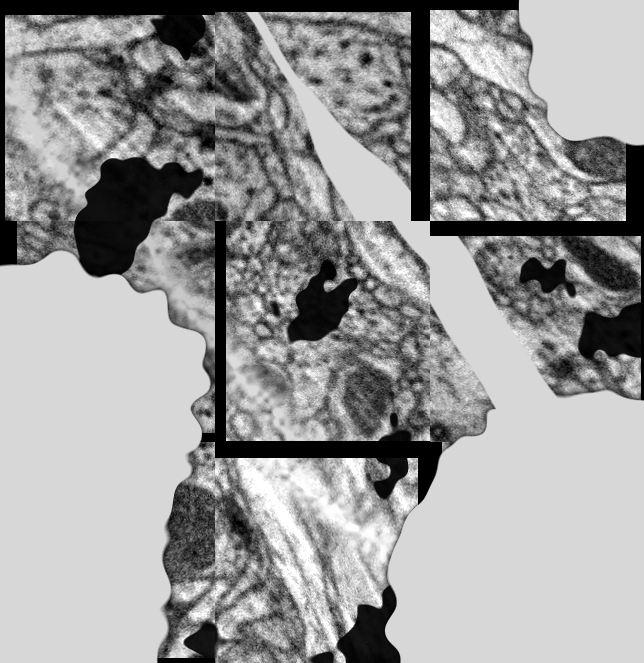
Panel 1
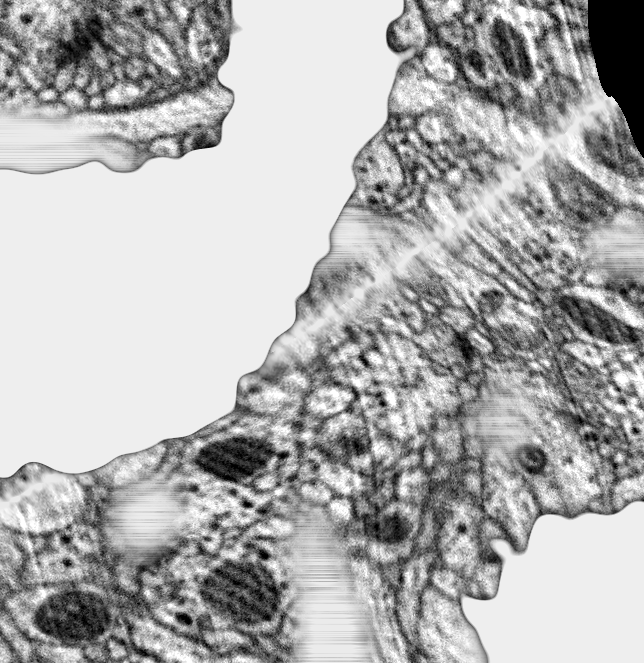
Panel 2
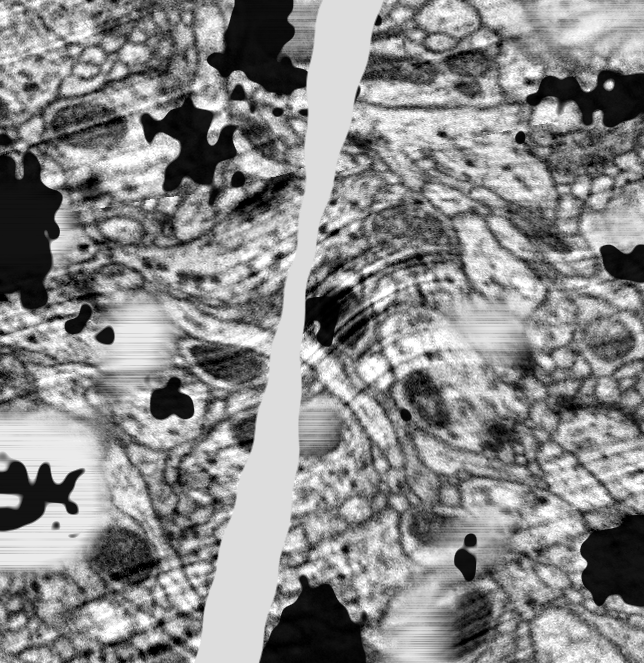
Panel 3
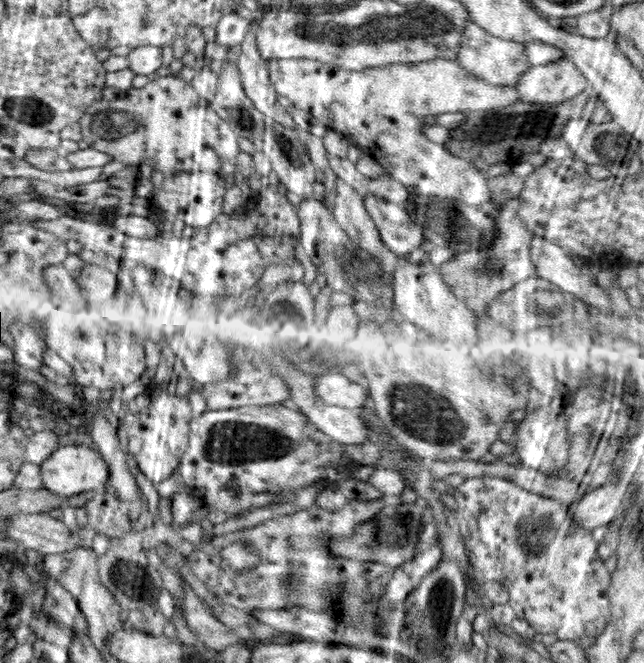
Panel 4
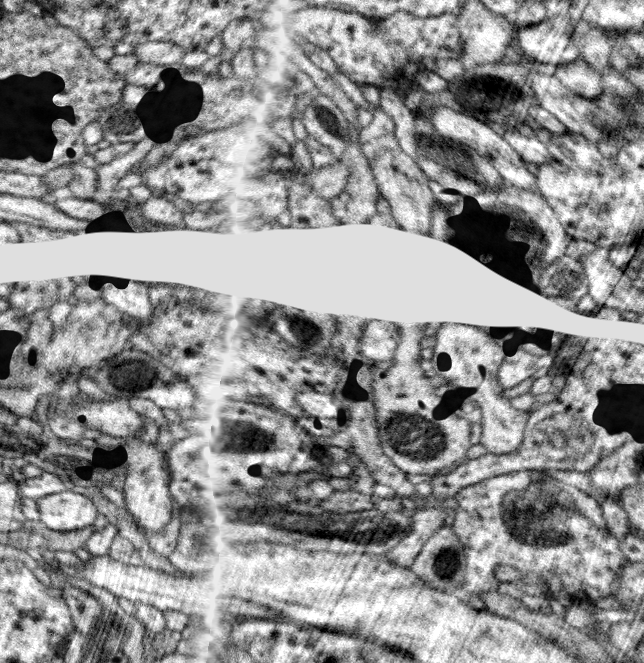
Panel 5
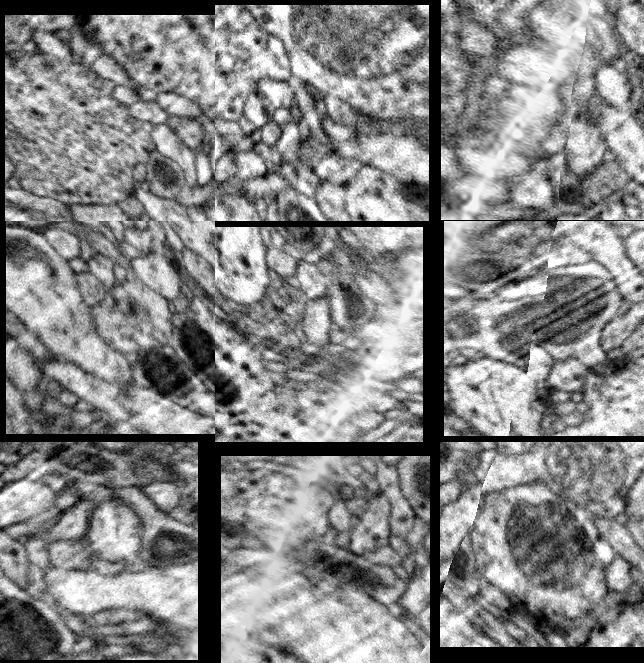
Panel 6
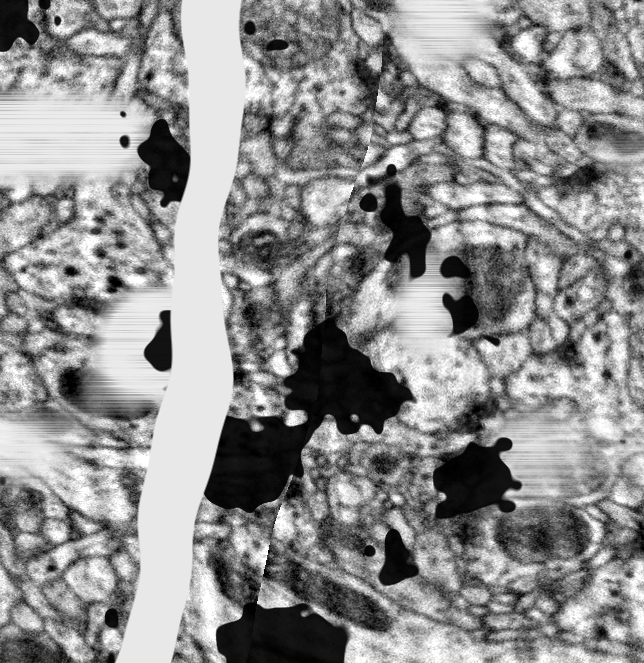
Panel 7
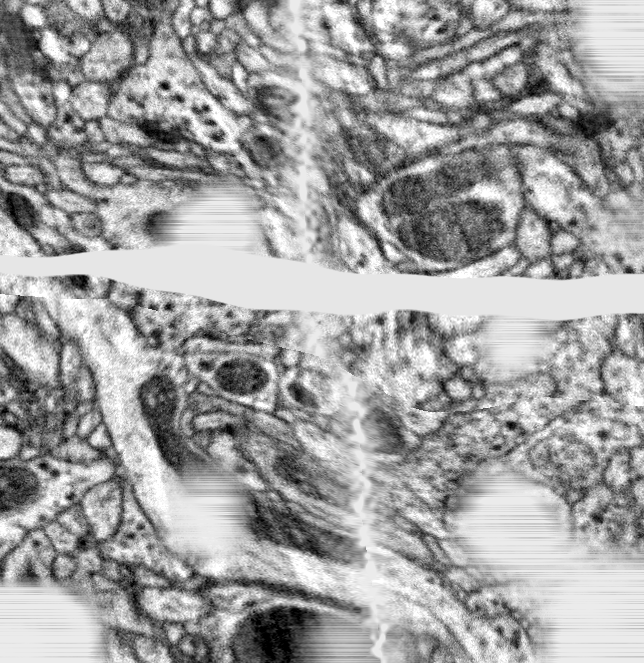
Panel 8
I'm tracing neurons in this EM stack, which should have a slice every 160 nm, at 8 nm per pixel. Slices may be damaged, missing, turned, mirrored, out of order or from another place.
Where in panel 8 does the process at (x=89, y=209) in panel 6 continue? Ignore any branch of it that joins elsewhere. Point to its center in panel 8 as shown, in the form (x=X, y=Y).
(x=89, y=101)

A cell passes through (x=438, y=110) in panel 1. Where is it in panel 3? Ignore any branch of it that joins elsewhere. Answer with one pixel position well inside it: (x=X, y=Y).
(x=593, y=226)

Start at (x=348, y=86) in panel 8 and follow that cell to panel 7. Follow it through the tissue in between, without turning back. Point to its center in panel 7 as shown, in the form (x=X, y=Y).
(x=329, y=201)

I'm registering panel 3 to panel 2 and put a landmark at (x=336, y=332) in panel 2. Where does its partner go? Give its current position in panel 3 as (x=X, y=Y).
(x=402, y=305)

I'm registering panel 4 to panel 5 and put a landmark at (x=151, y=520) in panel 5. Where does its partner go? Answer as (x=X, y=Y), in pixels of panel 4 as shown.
(x=151, y=490)

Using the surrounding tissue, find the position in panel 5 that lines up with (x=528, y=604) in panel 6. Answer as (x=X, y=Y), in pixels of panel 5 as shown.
(x=534, y=570)

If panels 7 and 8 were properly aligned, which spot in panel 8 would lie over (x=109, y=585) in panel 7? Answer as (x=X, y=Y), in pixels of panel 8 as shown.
(x=116, y=497)

